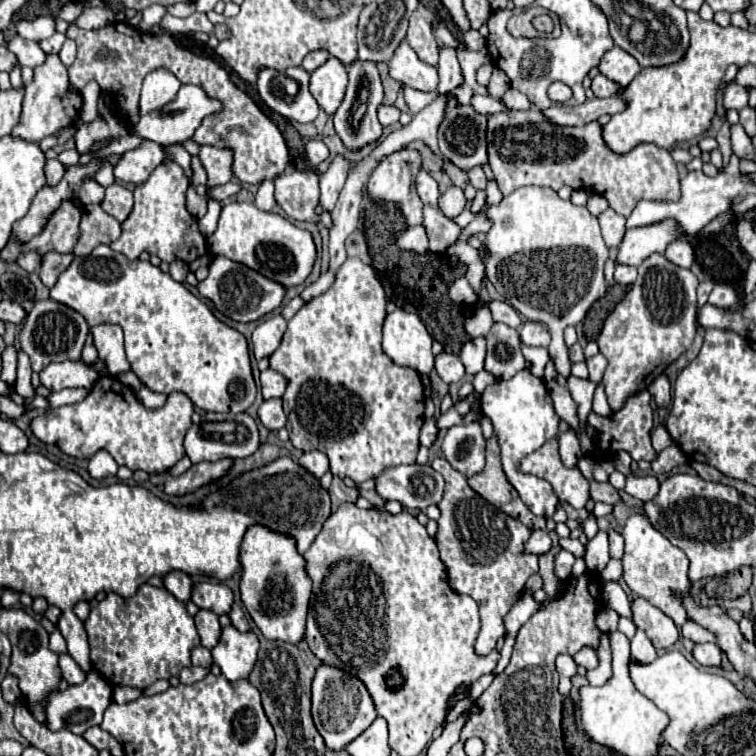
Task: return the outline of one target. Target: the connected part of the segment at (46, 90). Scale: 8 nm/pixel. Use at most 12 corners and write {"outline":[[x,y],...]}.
{"outline":[[58,55],[24,87],[14,137],[40,143],[78,117]]}

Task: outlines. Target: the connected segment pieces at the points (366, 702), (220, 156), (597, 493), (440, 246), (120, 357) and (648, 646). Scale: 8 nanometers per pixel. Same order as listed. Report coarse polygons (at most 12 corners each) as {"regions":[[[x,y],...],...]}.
{"regions":[[[320,665],[312,717],[340,751],[378,715],[362,681]],[[204,145],[198,159],[208,187],[232,177],[232,151]],[[592,481],[594,501],[616,505],[618,491],[610,483]],[[424,205],[430,251],[442,253],[460,235],[460,225]],[[120,325],[90,329],[112,377],[130,371]],[[638,631],[632,639],[632,661],[656,659],[652,641]]]}

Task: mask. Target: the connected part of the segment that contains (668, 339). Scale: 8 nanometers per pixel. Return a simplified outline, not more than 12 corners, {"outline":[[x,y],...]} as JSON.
{"outline":[[650,255],[596,339],[612,411],[692,345],[690,269]]}

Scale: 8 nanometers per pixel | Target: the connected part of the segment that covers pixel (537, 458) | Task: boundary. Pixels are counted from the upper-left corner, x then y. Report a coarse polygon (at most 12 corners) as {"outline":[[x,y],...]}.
{"outline":[[558,439],[530,453],[520,469],[546,479],[560,501],[582,509],[588,479],[564,467]]}

